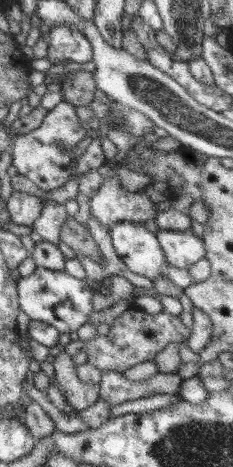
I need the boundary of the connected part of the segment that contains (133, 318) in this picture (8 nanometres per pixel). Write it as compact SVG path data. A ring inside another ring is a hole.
M135 306L129 307L123 314L110 321L110 330L107 335L96 335L88 341L72 340L64 345L64 351L68 355L76 355L79 351L86 351L87 362L94 365L100 371L116 370L124 373L126 369L142 363L154 360L156 354L162 351L168 343L188 341L191 330L182 323L180 316L172 315L168 312L148 314Z

